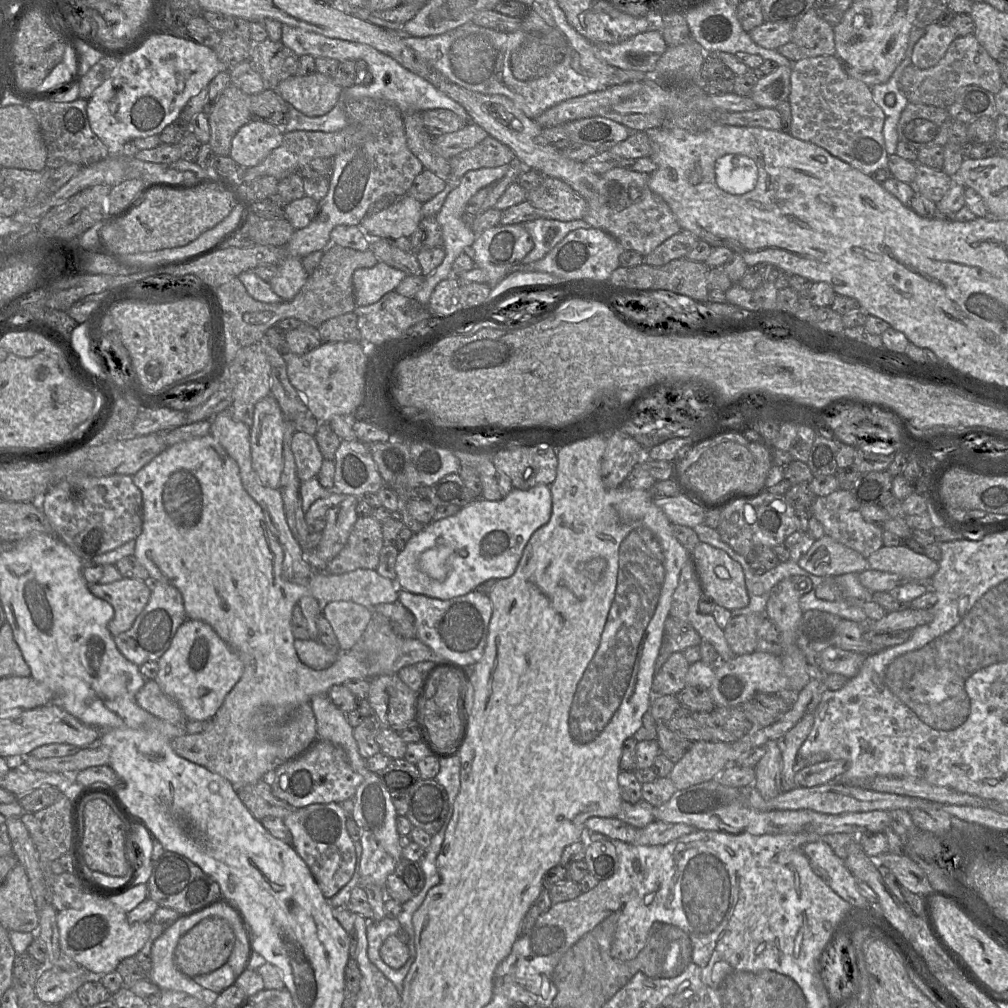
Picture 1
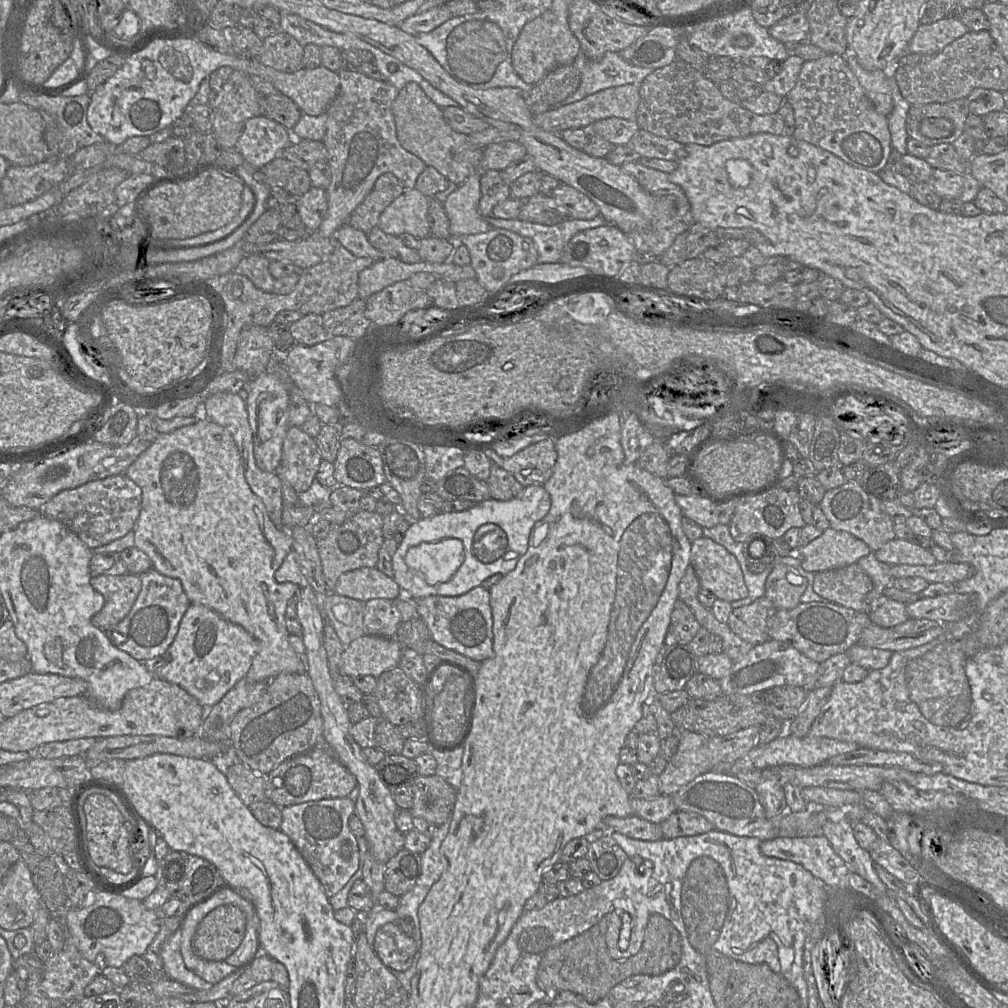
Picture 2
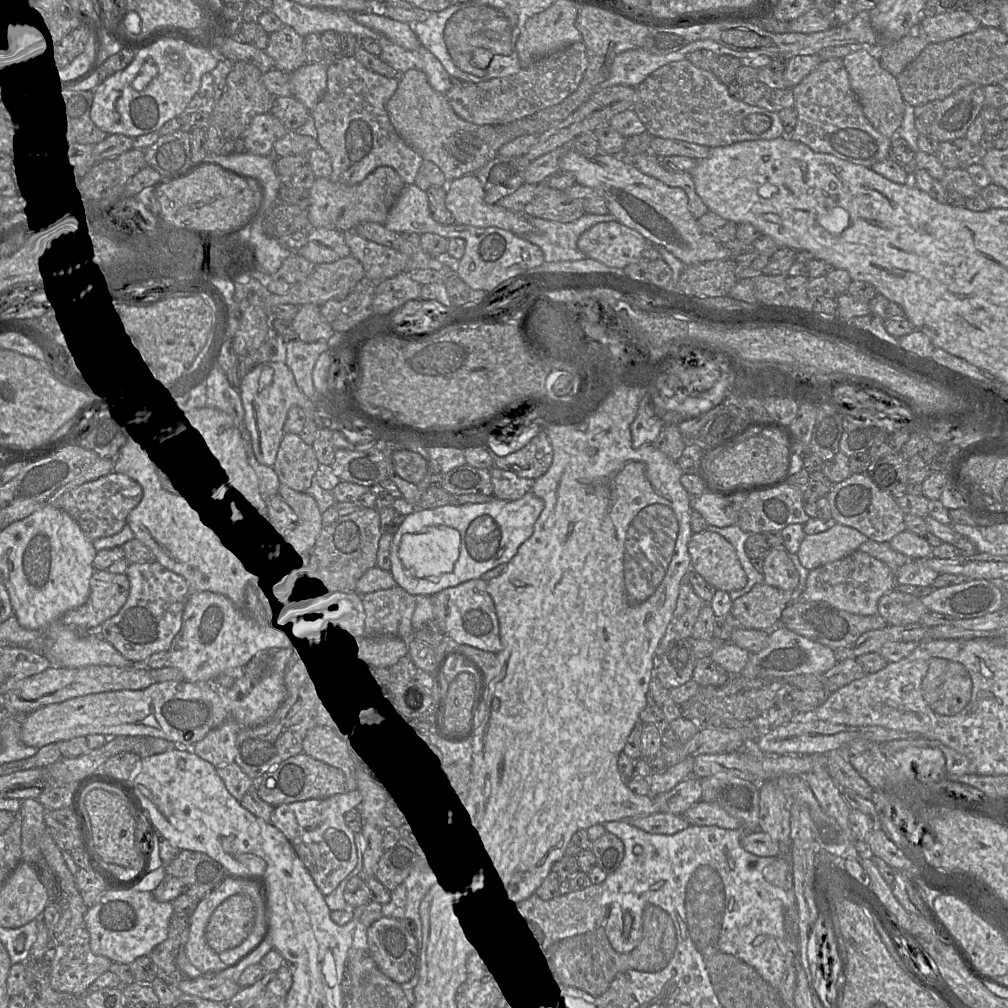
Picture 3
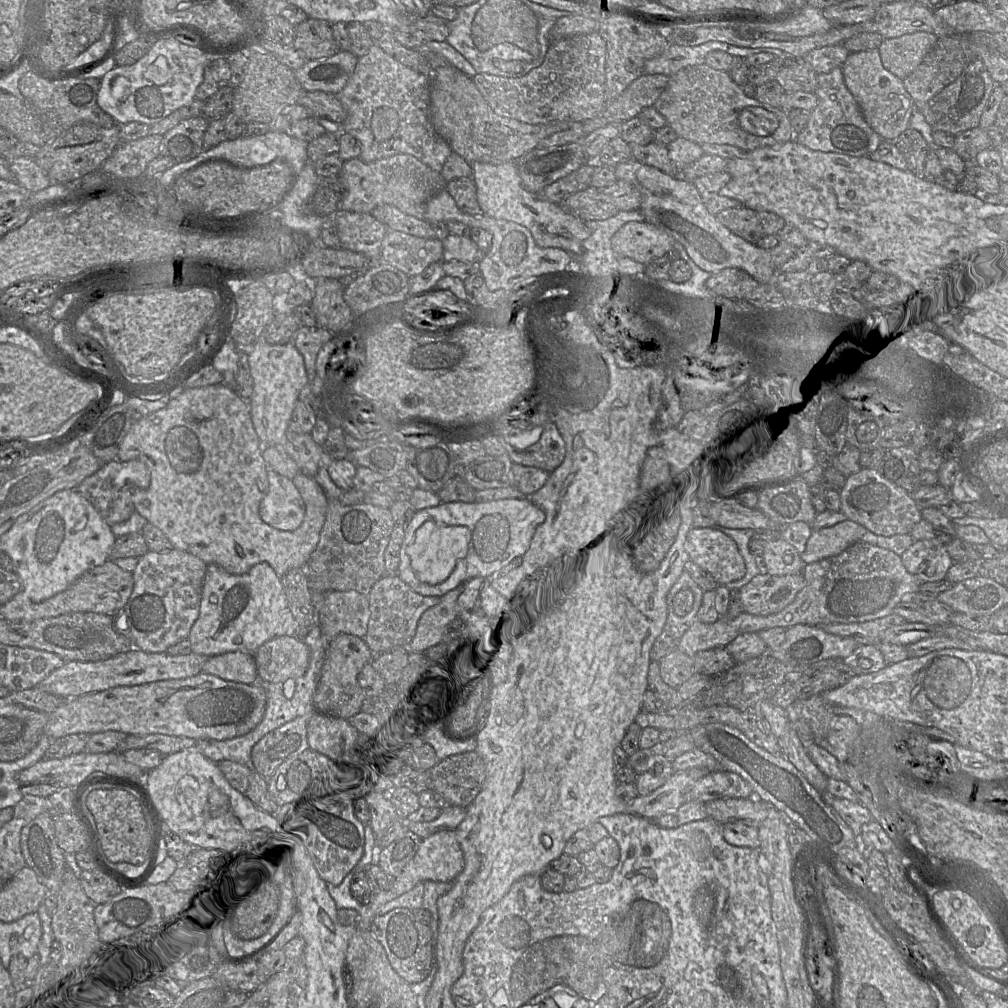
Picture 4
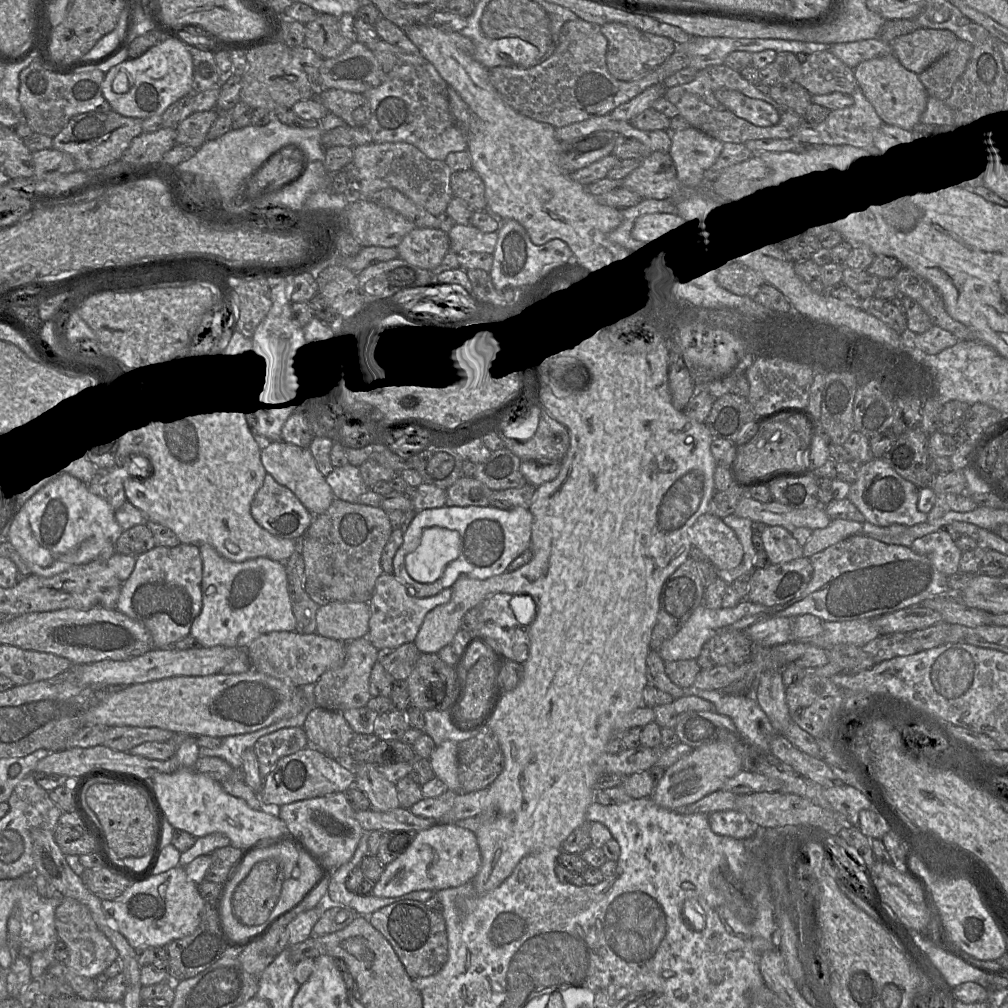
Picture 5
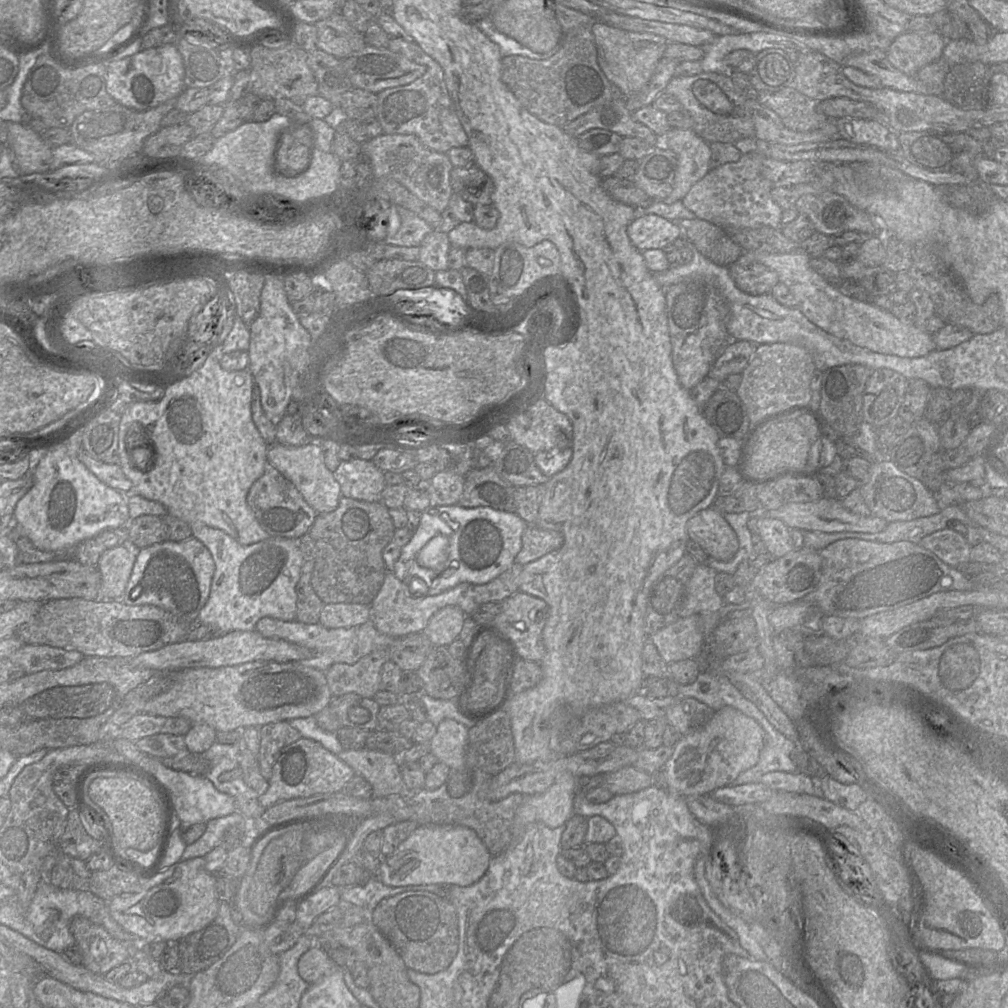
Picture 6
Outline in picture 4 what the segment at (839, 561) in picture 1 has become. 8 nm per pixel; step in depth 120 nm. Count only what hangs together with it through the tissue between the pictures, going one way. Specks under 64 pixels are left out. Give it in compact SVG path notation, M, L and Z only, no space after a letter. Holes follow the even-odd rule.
M850 519L830 527L814 529L801 553L801 559L807 565L836 555L858 542L866 532L866 527Z

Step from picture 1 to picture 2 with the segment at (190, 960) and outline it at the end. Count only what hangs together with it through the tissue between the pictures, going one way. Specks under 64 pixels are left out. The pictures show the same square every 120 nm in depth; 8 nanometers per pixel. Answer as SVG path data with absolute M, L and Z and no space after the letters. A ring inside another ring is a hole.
M221 905L198 925L192 941L194 954L206 961L225 961L242 943L246 917L235 905Z

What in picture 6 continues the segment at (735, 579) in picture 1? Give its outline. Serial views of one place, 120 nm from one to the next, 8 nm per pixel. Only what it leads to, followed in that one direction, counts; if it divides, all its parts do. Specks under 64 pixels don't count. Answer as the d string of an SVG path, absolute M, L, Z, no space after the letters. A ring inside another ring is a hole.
M715 507L698 511L686 523L689 538L697 542L710 557L731 560L738 551L739 542L731 525Z

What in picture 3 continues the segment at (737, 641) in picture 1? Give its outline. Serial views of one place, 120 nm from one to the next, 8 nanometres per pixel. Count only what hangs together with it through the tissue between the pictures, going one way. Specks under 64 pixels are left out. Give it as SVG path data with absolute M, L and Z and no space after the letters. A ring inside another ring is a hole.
M758 583L732 605L738 627L770 632L780 625L782 611L792 602L792 592Z

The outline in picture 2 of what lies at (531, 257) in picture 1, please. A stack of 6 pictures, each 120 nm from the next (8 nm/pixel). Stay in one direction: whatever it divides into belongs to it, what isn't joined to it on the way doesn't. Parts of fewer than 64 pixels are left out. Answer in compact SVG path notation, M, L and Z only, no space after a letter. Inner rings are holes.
M600 215L592 220L566 219L555 225L543 225L516 219L485 217L491 228L503 228L530 238L538 252L537 264L560 262L562 251L577 233L606 225Z

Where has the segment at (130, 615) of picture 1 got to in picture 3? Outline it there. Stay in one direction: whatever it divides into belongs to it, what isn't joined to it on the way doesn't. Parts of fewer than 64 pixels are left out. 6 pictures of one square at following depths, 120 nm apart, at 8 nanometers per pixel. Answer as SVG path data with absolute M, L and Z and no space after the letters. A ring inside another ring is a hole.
M95 570L90 580L90 595L87 601L66 612L63 622L81 629L98 629L103 622L121 610L129 592L130 581L125 573Z

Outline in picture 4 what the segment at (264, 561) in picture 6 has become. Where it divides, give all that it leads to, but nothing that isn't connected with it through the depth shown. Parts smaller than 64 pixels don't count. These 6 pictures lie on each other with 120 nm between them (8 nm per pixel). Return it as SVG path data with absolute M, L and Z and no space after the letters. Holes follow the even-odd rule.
M268 563L255 564L239 575L207 565L199 616L187 637L193 653L209 657L233 651L253 654L266 641L283 635L299 639L298 623L289 608L282 578Z

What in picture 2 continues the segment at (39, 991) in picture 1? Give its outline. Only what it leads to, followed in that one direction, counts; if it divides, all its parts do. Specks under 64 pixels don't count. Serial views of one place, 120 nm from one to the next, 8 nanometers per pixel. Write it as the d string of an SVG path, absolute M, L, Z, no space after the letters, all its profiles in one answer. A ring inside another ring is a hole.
M66 926L66 939L59 952L53 952L44 962L41 992L50 999L81 999L84 989L102 969L85 959L70 936Z

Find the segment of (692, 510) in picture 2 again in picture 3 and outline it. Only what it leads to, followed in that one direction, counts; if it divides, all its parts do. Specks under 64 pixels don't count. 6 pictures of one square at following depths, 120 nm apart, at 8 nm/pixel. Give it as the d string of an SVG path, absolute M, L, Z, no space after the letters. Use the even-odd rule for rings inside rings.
M706 491L692 498L691 508L699 512L708 525L724 528L737 524L738 514L729 500Z

